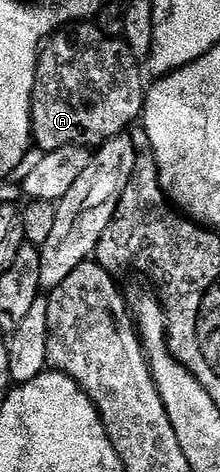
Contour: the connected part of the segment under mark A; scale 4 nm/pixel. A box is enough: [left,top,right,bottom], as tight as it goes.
[33,24,146,152]

